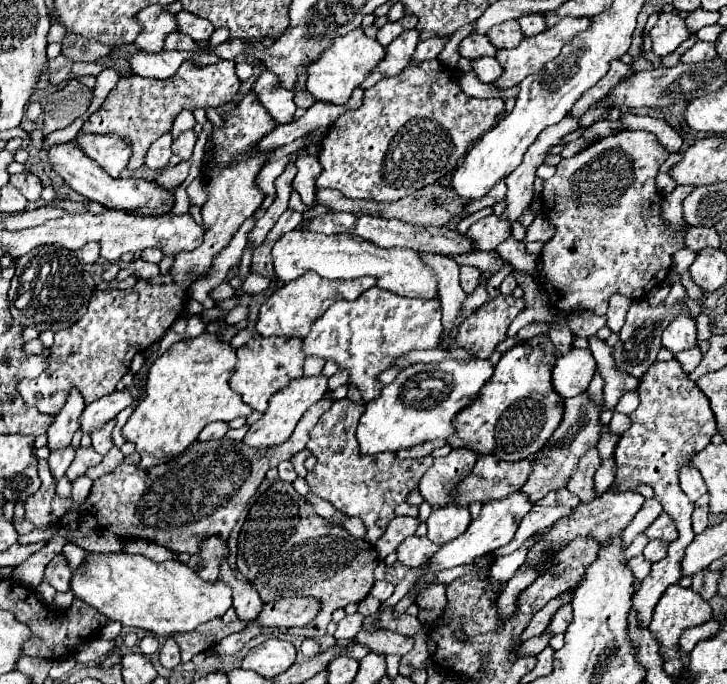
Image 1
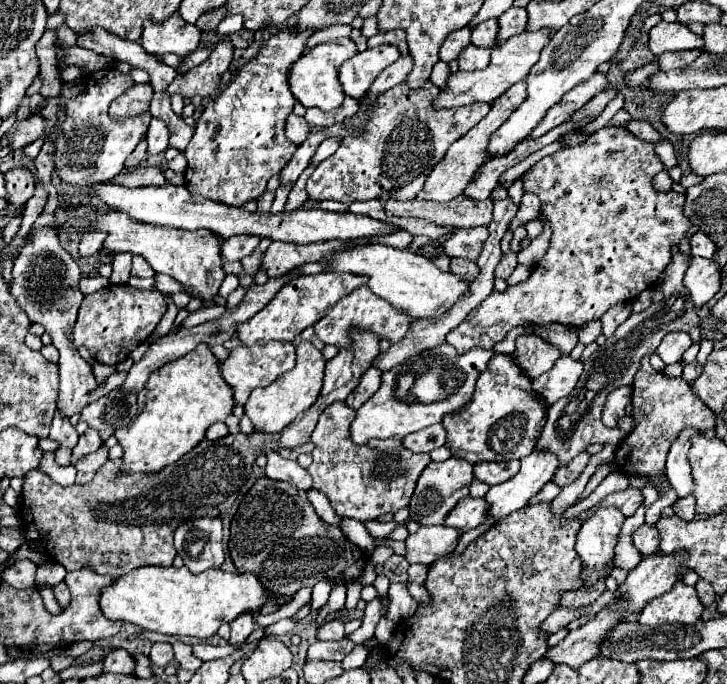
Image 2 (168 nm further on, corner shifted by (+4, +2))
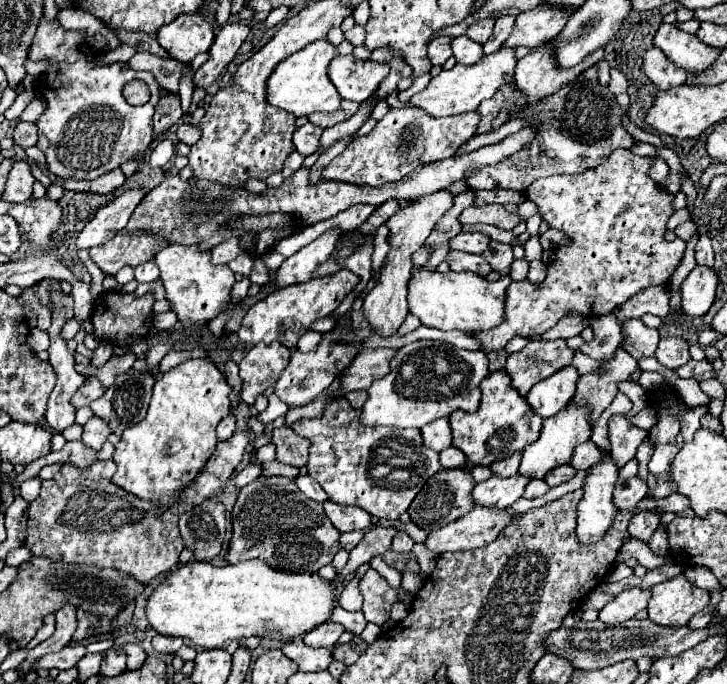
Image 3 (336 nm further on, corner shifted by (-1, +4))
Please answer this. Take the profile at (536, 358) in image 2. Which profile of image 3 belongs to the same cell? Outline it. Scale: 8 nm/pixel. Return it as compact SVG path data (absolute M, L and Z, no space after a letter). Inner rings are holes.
M564 339L556 341L530 341L522 351L506 359L504 371L512 379L512 387L526 395L538 381L572 365L574 351L568 349Z

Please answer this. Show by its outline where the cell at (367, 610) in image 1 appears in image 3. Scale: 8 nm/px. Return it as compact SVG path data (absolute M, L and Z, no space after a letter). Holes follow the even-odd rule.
M352 577L342 595L340 595L340 607L346 609L346 611L358 611L362 607L362 595L360 595L360 589L358 589L358 577Z

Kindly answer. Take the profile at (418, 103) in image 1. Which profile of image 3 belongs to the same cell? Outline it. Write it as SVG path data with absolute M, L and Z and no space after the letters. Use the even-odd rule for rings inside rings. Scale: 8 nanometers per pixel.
M390 109L368 135L356 137L342 151L342 155L334 157L334 161L324 169L322 177L370 187L382 187L384 183L400 181L420 165L452 157L458 147L474 135L478 121L480 115L476 111L434 119L422 109Z

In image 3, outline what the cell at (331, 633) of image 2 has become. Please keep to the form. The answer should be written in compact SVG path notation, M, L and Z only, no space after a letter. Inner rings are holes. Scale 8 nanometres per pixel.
M324 623L320 627L316 627L314 631L304 635L304 643L310 647L326 647L332 649L334 643L338 641L338 637L342 635L344 627L338 623Z

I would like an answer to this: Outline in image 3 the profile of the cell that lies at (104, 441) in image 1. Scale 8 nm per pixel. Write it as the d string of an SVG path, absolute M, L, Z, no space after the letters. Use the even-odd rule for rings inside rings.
M130 369L120 373L106 395L92 401L90 407L94 415L106 419L112 433L120 437L124 429L136 425L146 415L154 383L152 375Z

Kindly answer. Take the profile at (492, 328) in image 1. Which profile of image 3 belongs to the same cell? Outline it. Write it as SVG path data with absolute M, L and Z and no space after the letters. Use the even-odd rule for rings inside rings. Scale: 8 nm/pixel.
M616 149L610 157L606 157L596 169L586 169L584 173L578 173L578 175L552 175L552 177L544 177L544 179L538 179L534 181L528 189L526 189L526 197L530 201L536 203L536 207L540 209L540 215L542 219L554 227L554 229L560 229L568 235L568 243L564 247L558 247L556 249L556 261L548 267L548 275L544 279L544 283L540 287L532 285L528 279L526 281L520 281L520 283L510 283L508 287L508 303L506 303L506 317L508 321L504 321L504 325L498 325L496 329L490 329L488 333L478 333L476 339L482 341L482 345L486 347L486 351L498 351L498 349L504 349L506 343L520 335L520 337L532 337L532 335L542 335L546 333L550 327L554 327L558 323L558 319L570 311L576 311L584 317L590 317L590 315L606 315L606 313L612 313L616 307L620 307L622 303L626 303L632 295L636 295L638 291L644 291L648 287L664 287L670 283L670 277L672 273L676 271L676 267L680 265L682 257L684 257L684 249L686 249L686 241L664 241L664 233L666 233L666 221L668 217L672 215L672 199L674 195L668 195L668 193L662 193L660 187L648 177L648 169L650 169L650 159L648 157L640 157L640 155L634 155L632 151L628 149Z

